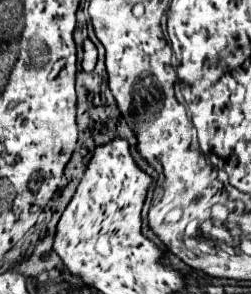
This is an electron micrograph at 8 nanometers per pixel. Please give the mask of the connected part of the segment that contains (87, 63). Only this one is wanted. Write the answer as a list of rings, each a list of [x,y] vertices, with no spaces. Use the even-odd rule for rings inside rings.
[[[85,40],[83,50],[85,50],[85,56],[83,56],[81,66],[83,66],[83,70],[85,70],[85,72],[91,72],[91,70],[95,68],[97,62],[97,48],[91,40]]]

